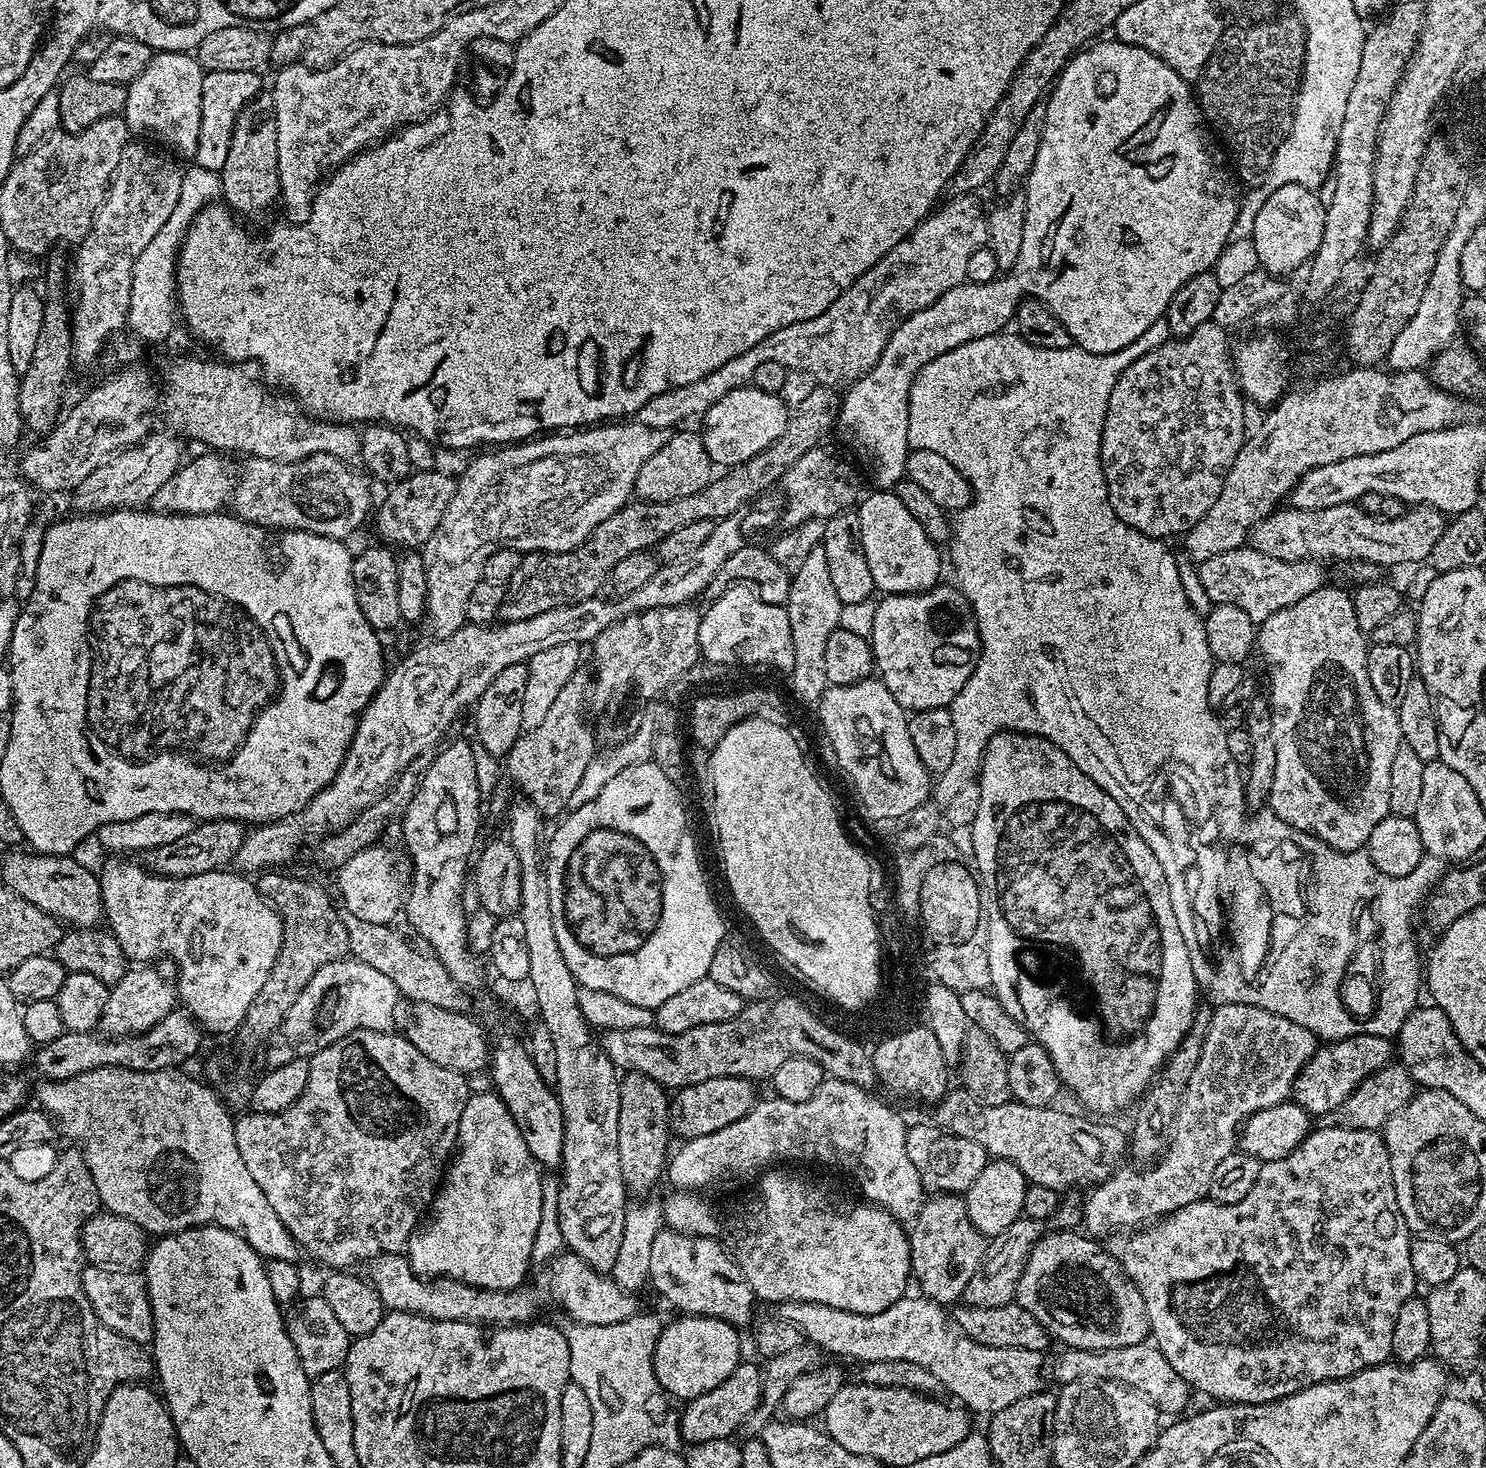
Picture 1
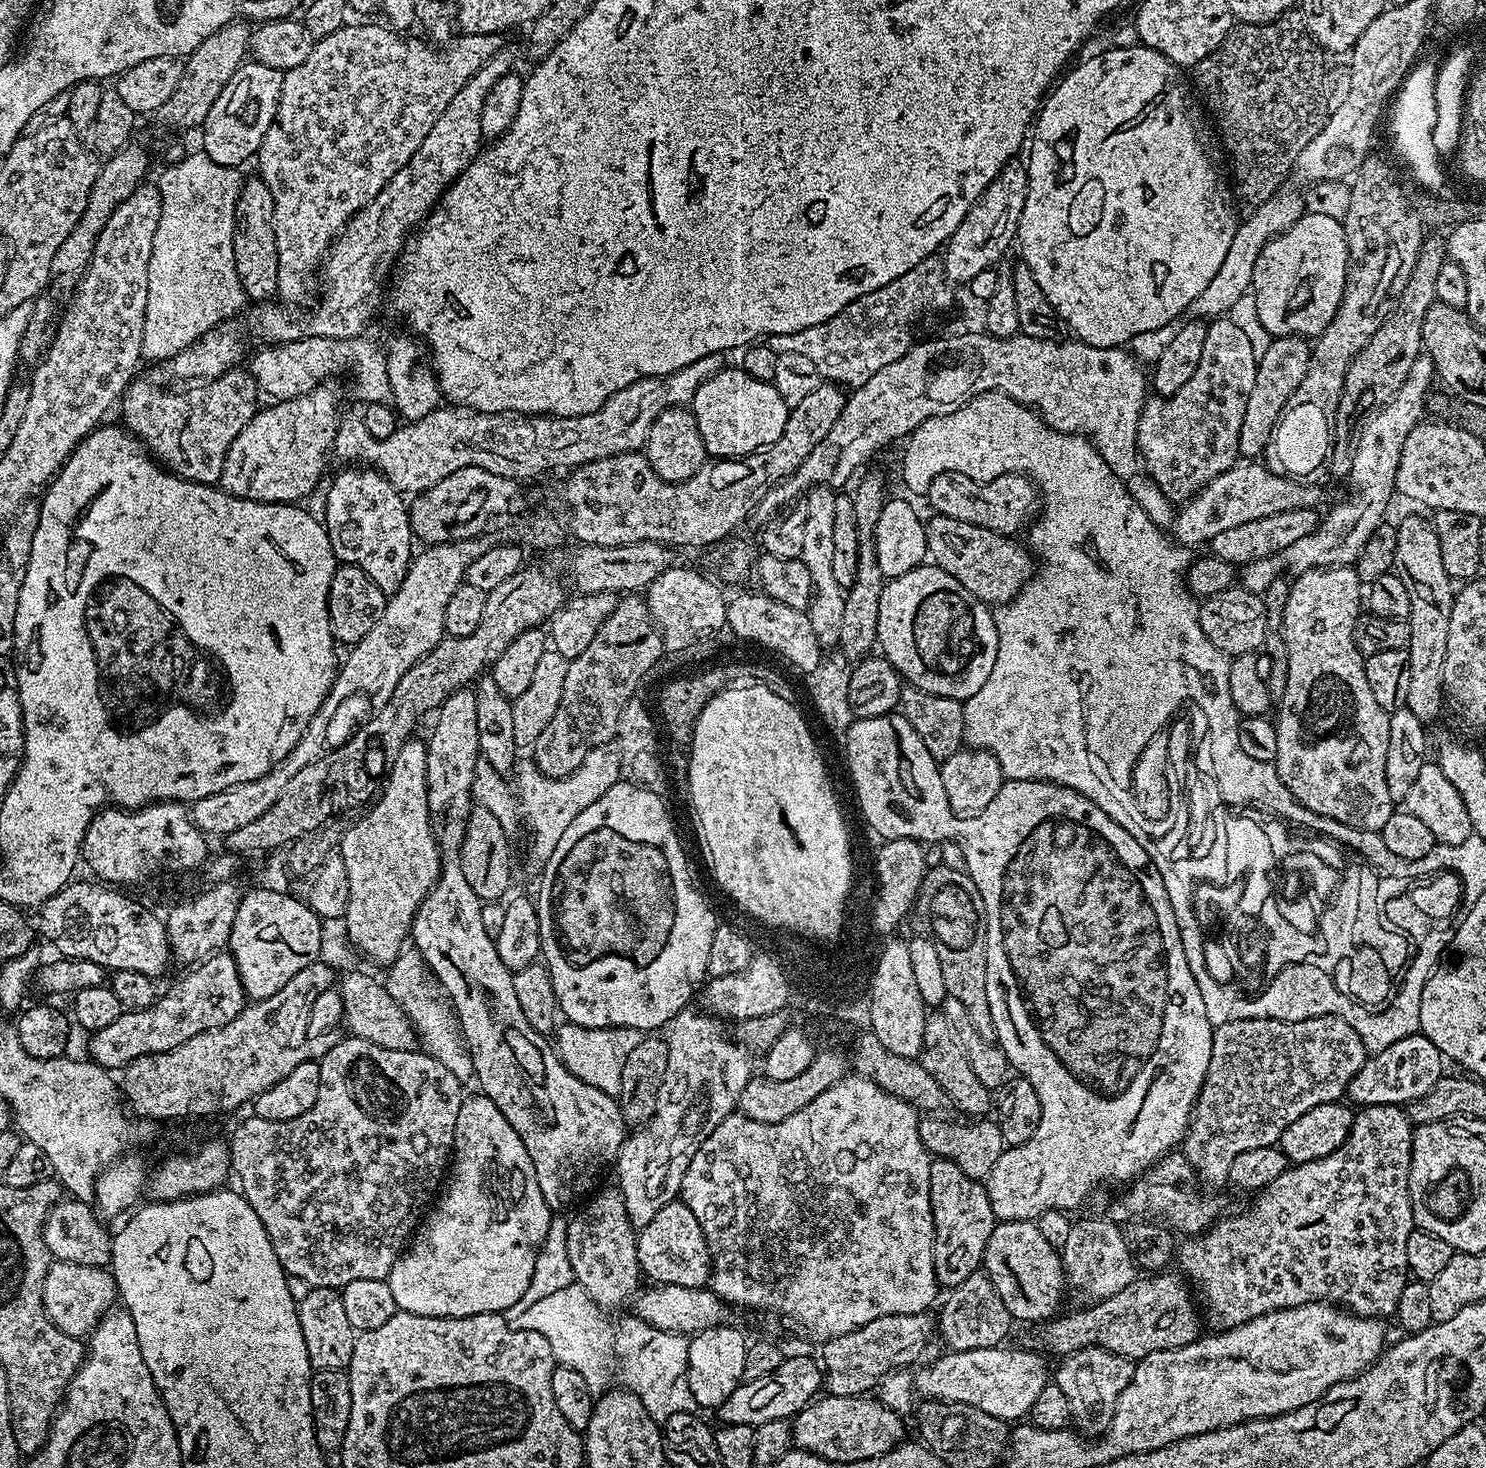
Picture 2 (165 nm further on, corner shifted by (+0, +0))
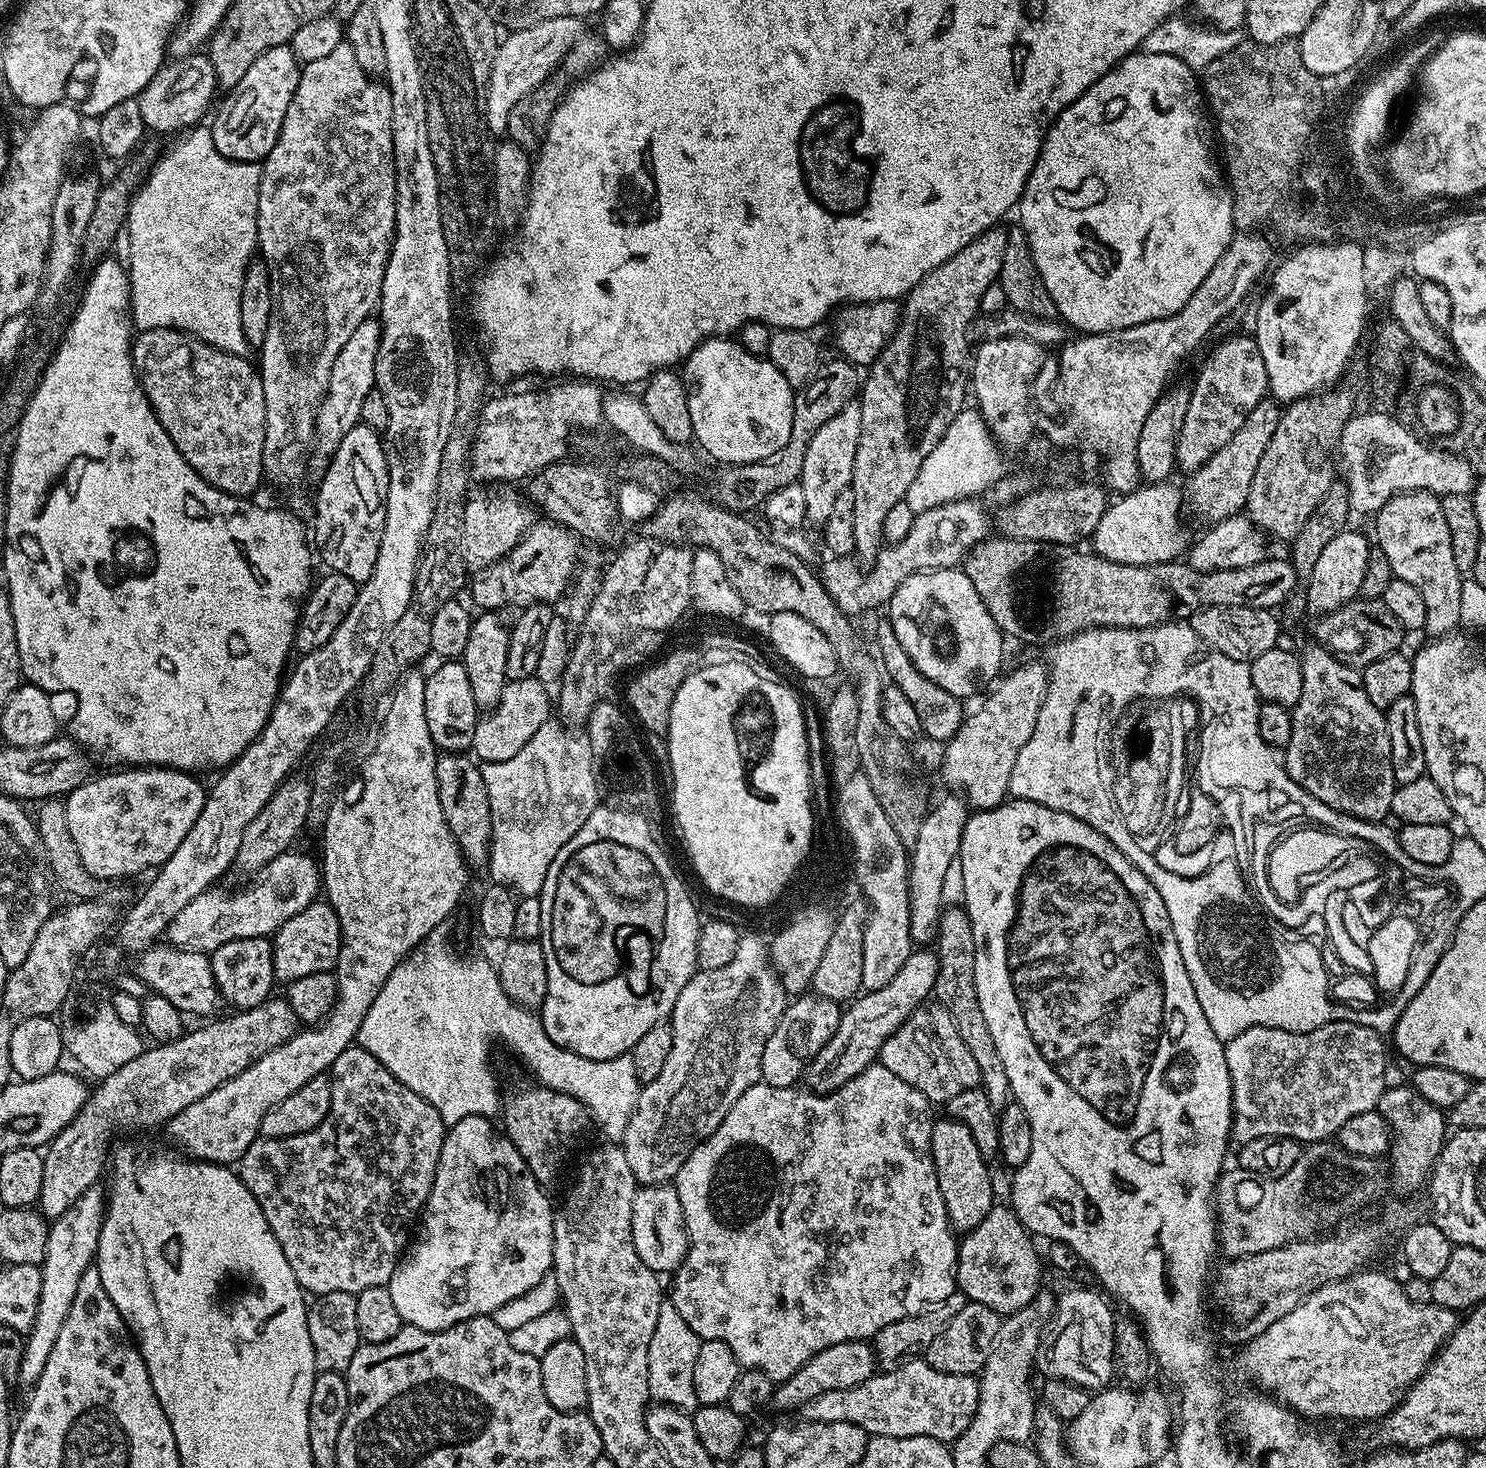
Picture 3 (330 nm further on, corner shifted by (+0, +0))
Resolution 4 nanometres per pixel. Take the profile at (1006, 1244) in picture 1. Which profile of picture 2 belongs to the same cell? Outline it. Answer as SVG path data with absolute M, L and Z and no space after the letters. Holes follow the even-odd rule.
M981 1270L970 1274L966 1282L951 1289L948 1296L939 1305L938 1336L948 1343L947 1347L954 1352L969 1352L983 1348L999 1348L1005 1343L1008 1331L1014 1327L1010 1310L1006 1310L1006 1302L998 1298L998 1290L994 1290L994 1282L990 1282L988 1273Z

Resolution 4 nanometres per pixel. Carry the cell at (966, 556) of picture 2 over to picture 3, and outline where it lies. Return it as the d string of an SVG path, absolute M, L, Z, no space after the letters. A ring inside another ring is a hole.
M1000 534L983 540L968 551L962 571L974 582L978 598L986 606L990 618L1005 637L1025 640L1028 644L1051 646L1085 628L1153 628L1159 624L1187 621L1198 610L1214 606L1242 606L1243 608L1267 608L1276 610L1284 599L1297 591L1298 577L1291 559L1265 558L1257 564L1238 569L1214 570L1202 573L1188 562L1166 564L1119 564L1103 560L1088 552L1075 552L1067 544L1044 544L1041 540L1010 540Z

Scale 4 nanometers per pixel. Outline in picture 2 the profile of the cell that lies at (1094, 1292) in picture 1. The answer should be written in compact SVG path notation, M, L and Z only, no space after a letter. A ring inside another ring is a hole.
M1005 1220L997 1223L990 1234L990 1242L986 1242L984 1251L983 1271L988 1273L990 1282L994 1282L994 1290L998 1290L998 1298L1006 1302L1006 1310L1010 1310L1013 1321L1040 1320L1047 1321L1057 1315L1060 1299L1066 1293L1066 1277L1064 1275L1064 1261L1061 1253L1042 1238L1038 1226L1031 1220Z

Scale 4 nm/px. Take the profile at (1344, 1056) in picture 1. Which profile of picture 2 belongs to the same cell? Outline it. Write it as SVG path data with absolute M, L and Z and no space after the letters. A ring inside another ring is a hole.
M1422 1034L1407 1036L1402 1038L1402 1042L1394 1042L1394 1046L1386 1046L1386 1050L1369 1055L1362 1070L1358 1070L1348 1084L1347 1099L1353 1105L1366 1108L1383 1104L1407 1106L1422 1098L1422 1094L1430 1094L1430 1090L1438 1086L1438 1082L1446 1075L1444 1064L1446 1057L1438 1050L1438 1046L1434 1046L1434 1042L1430 1042L1430 1038Z

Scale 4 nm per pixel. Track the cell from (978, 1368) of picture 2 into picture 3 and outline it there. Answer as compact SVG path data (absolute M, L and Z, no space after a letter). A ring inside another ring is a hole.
M913 1358L895 1368L877 1371L866 1382L850 1390L826 1390L802 1409L805 1420L814 1422L850 1422L869 1437L914 1438L929 1436L954 1442L970 1426L980 1397L976 1376L955 1376L939 1372L923 1358Z

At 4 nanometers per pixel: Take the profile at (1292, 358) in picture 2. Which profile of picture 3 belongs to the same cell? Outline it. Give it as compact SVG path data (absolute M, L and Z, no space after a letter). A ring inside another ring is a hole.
M1266 398L1262 402L1258 402L1258 406L1254 406L1254 410L1248 415L1246 422L1242 422L1242 426L1238 426L1238 434L1234 434L1234 438L1230 438L1230 442L1226 442L1226 446L1222 446L1222 450L1214 453L1197 472L1191 473L1187 477L1187 511L1189 508L1198 519L1208 520L1207 522L1224 520L1228 516L1245 511L1250 494L1250 482L1254 482L1254 470L1258 470L1258 462L1262 462L1262 454L1266 454L1266 446L1270 446L1270 438L1274 438L1274 430L1278 430L1281 411L1281 405L1275 399Z

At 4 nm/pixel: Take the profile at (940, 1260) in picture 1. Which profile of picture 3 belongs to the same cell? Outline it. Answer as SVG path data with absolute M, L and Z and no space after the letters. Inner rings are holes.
M937 1119L932 1125L932 1161L936 1167L938 1190L942 1190L942 1202L946 1202L948 1221L957 1233L974 1230L994 1207L992 1200L992 1176L988 1173L989 1161L978 1150L974 1134L957 1120Z

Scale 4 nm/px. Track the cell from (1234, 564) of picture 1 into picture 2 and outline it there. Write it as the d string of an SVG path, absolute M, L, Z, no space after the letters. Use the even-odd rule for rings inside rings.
M1422 354L1410 366L1410 374L1406 374L1406 382L1402 382L1402 386L1398 386L1398 390L1393 392L1387 404L1375 409L1365 420L1362 438L1358 440L1358 454L1354 454L1354 466L1350 473L1350 481L1352 480L1352 484L1356 489L1349 494L1348 500L1334 505L1329 510L1328 517L1325 520L1323 517L1322 523L1317 527L1316 531L1306 534L1304 538L1298 539L1298 542L1294 542L1292 546L1288 546L1273 556L1264 557L1261 560L1251 561L1249 564L1243 565L1238 572L1238 580L1242 587L1251 592L1262 594L1266 590L1266 586L1270 586L1270 582L1274 582L1277 578L1288 574L1284 572L1299 574L1309 572L1315 568L1347 568L1355 565L1362 548L1366 546L1367 539L1370 538L1380 524L1385 523L1387 516L1384 515L1388 512L1388 503L1391 502L1392 496L1394 497L1396 492L1396 471L1402 454L1402 446L1406 442L1410 430L1414 430L1414 426L1425 419L1424 408L1426 412L1426 401L1429 399L1428 387L1431 384L1434 384L1432 359L1428 355Z

